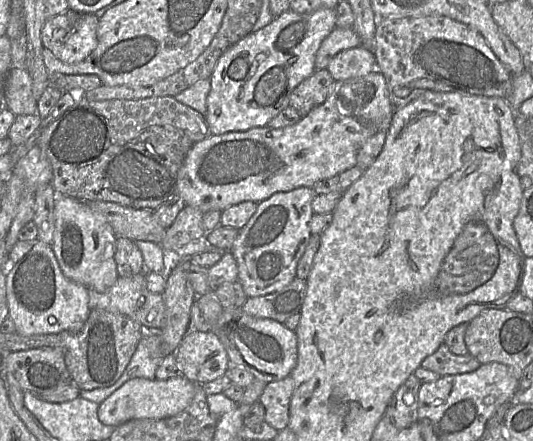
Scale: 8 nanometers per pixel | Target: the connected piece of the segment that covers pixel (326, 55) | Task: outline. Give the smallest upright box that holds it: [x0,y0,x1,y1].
[315,27,361,69]

